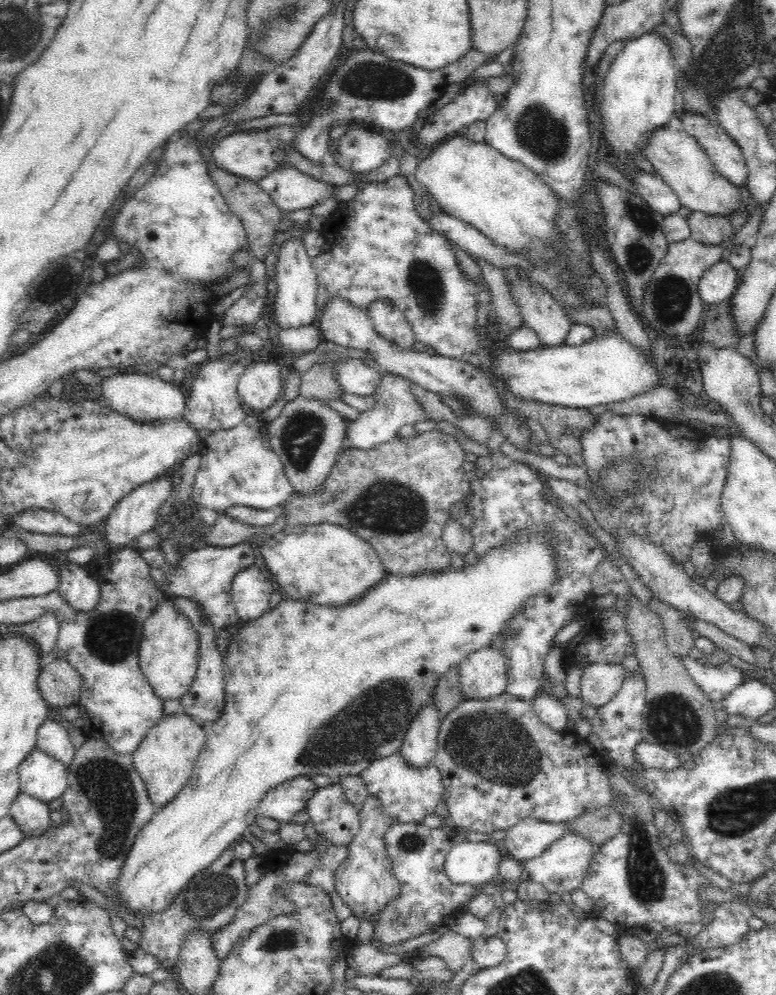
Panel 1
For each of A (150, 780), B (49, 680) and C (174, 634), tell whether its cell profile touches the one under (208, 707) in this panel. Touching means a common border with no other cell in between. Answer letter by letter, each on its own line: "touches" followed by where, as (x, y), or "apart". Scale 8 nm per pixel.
A: touches (191, 717)
B: apart
C: touches (197, 662)

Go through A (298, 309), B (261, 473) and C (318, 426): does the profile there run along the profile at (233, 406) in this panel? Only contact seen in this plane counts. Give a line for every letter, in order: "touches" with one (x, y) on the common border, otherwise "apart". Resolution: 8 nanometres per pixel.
A: apart
B: touches (231, 427)
C: apart

